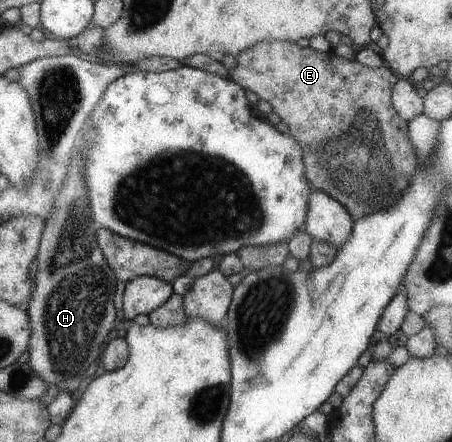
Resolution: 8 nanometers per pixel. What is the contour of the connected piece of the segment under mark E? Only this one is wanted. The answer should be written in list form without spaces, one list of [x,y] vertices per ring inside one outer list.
[[[277,40],[257,42],[257,44],[251,46],[249,50],[243,50],[243,52],[236,57],[236,60],[237,66],[229,71],[230,80],[237,82],[244,90],[251,90],[259,96],[260,99],[267,101],[271,107],[273,107],[273,112],[277,112],[277,114],[281,116],[281,120],[287,122],[290,135],[297,140],[297,144],[300,145],[300,149],[303,152],[306,178],[312,189],[321,190],[329,194],[329,196],[333,196],[342,206],[345,206],[352,220],[359,220],[361,216],[367,216],[367,214],[377,212],[377,210],[387,210],[387,208],[391,208],[391,206],[397,202],[397,198],[401,198],[401,194],[405,192],[405,188],[407,188],[409,182],[411,182],[413,172],[417,170],[419,158],[417,158],[415,146],[411,144],[411,140],[409,140],[409,136],[407,136],[408,122],[405,121],[392,106],[391,94],[393,86],[397,84],[399,78],[388,69],[385,64],[380,68],[368,68],[360,64],[356,59],[347,60],[347,58],[337,56],[333,50],[321,53],[310,47],[301,48],[296,42]]]

